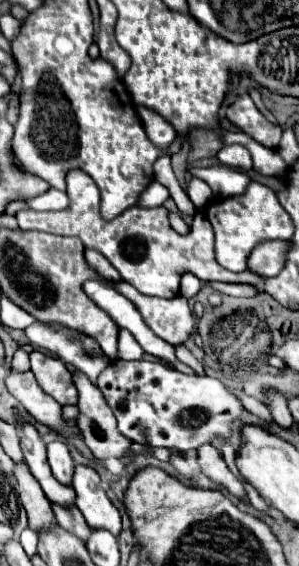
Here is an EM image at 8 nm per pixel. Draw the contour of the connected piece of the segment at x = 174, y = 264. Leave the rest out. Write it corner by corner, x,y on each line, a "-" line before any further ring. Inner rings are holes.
72,169
66,175
66,195
70,205
61,211
34,211
31,209
18,211
16,219
20,229
24,231
46,231
60,237
78,237
86,249
100,251
122,275
124,281
134,285
144,295
156,297
176,297
180,275
186,271
196,273
204,281
226,281
226,283
252,283
258,285
264,281
262,275
246,269
242,273
226,271
214,259
214,233
210,223
198,213
194,217
194,229
188,235
178,235
176,231
160,231
160,225
166,225
168,211
156,209
140,209
130,207
122,215
112,221
104,221
98,211
100,191
80,169
-
124,217
124,219
122,219
-
164,219
164,221
160,221

